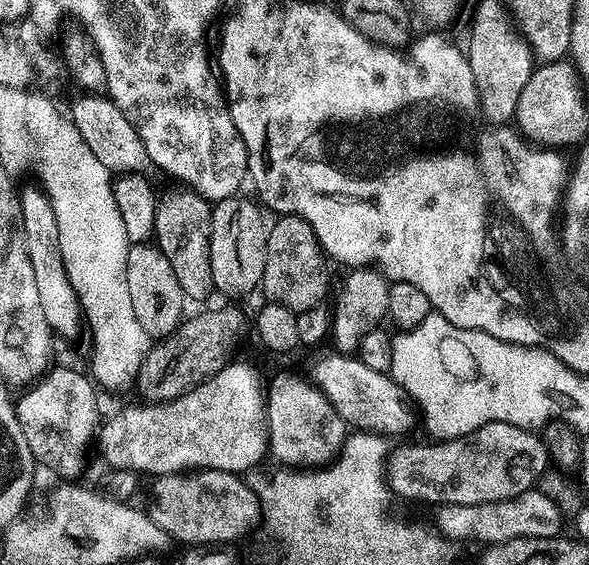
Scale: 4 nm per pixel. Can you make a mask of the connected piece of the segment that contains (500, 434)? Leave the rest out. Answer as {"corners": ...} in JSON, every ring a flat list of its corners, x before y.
{"corners":[[486,422,471,434,434,440,431,446,398,446,389,451,384,462,384,477,391,495,411,498,414,502,433,504,482,504,515,498,525,490,535,489,538,478,548,469,548,455,541,437,533,430,525,430,503,422]]}

